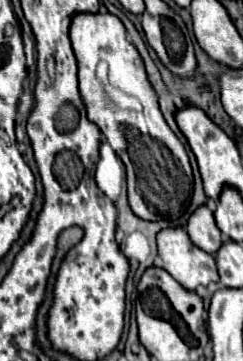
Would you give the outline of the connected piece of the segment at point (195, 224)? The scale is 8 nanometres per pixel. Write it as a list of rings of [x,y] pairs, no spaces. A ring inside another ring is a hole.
[[[208,205],[200,207],[190,219],[188,219],[188,237],[190,241],[200,247],[206,253],[216,253],[220,249],[222,241],[222,233],[218,231],[216,223],[214,223],[214,215],[210,211]]]

